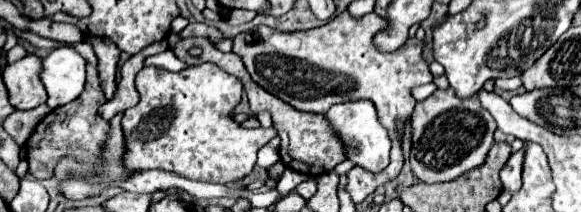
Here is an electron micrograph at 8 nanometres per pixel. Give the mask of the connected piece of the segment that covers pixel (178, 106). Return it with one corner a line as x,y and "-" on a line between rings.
212,63
192,65
180,73
170,73
160,67
144,67
136,75
136,91
140,95
140,101
134,107
128,107
122,117
122,131
126,141
122,165
130,171
164,169
196,181
232,183
252,173
258,149
278,135
273,127
242,129
240,124
234,123
230,113
240,103
242,83
234,75
222,71

